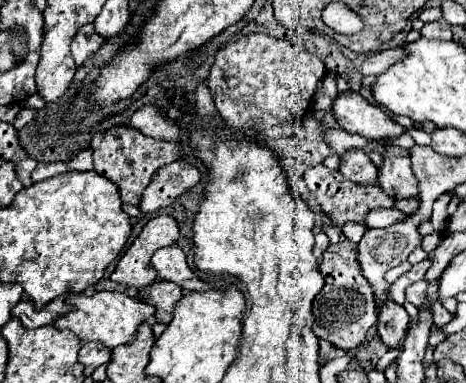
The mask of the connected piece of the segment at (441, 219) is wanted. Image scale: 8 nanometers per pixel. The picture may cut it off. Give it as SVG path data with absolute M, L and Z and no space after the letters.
M441 195L441 197L435 201L435 205L433 205L431 223L433 227L435 227L435 231L437 231L437 233L443 233L443 231L445 231L445 227L448 222L447 211L445 211L447 203L449 203L449 195Z

